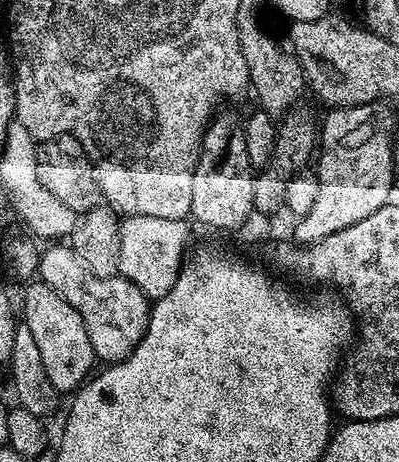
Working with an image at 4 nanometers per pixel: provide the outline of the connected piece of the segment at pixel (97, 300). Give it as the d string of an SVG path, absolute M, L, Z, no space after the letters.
M54 243L49 247L50 250L41 254L37 276L52 291L68 299L72 307L76 307L80 319L84 319L88 339L92 339L92 351L99 362L123 361L146 333L150 322L151 298L121 275L97 277L86 268L69 244Z

